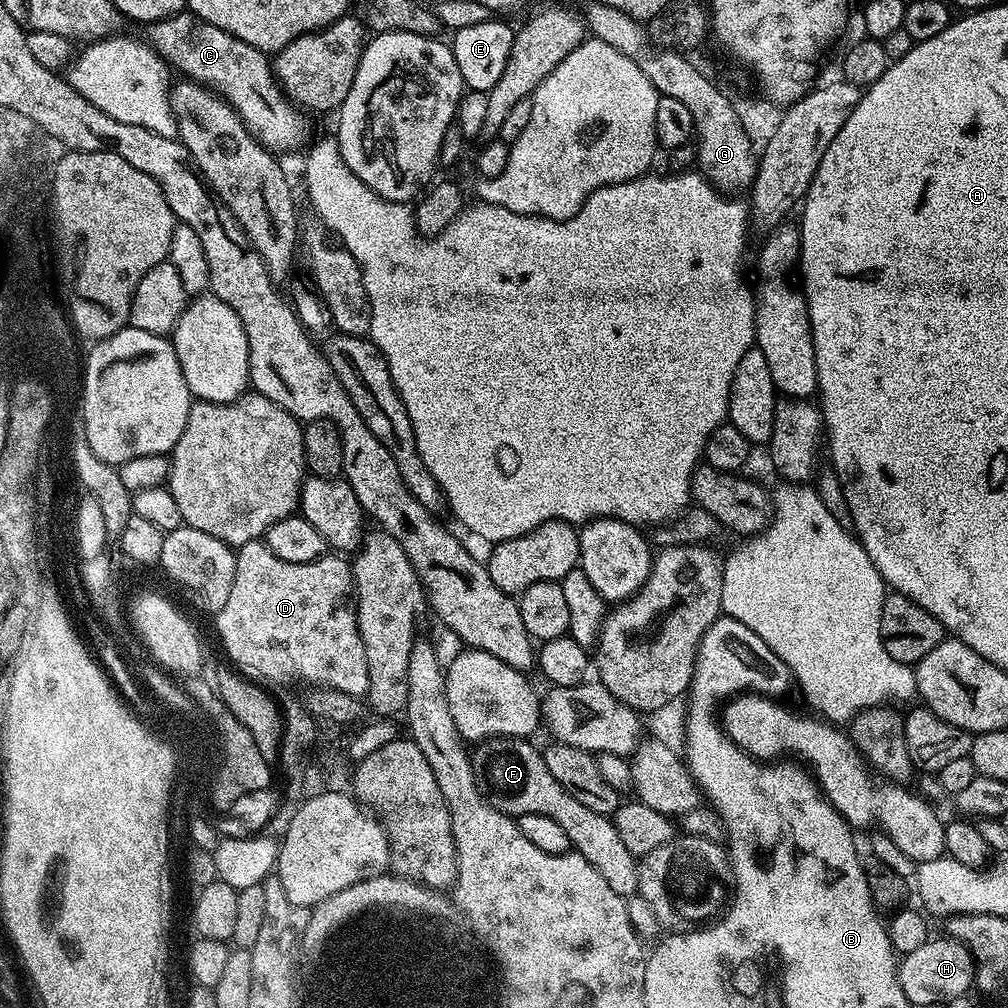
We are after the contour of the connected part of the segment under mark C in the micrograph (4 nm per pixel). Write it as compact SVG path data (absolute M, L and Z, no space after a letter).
M185 10L157 20L151 25L151 47L161 61L173 64L185 77L211 88L224 97L228 105L240 115L249 132L269 150L292 148L300 140L300 116L291 103L287 102L273 75L273 65L265 53L254 46L218 30L210 22L193 16Z

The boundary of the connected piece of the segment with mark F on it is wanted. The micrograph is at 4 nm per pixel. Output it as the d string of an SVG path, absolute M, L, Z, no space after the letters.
M497 738L481 743L474 752L476 779L488 801L499 812L519 818L522 814L546 814L546 818L554 818L562 830L566 830L566 838L570 838L572 848L579 852L586 862L590 862L606 878L606 883L614 894L629 898L638 892L637 857L626 850L622 838L618 838L615 823L609 817L582 806L578 798L566 794L566 789L558 783L558 778L550 774L544 761L544 753L532 745L528 738Z

